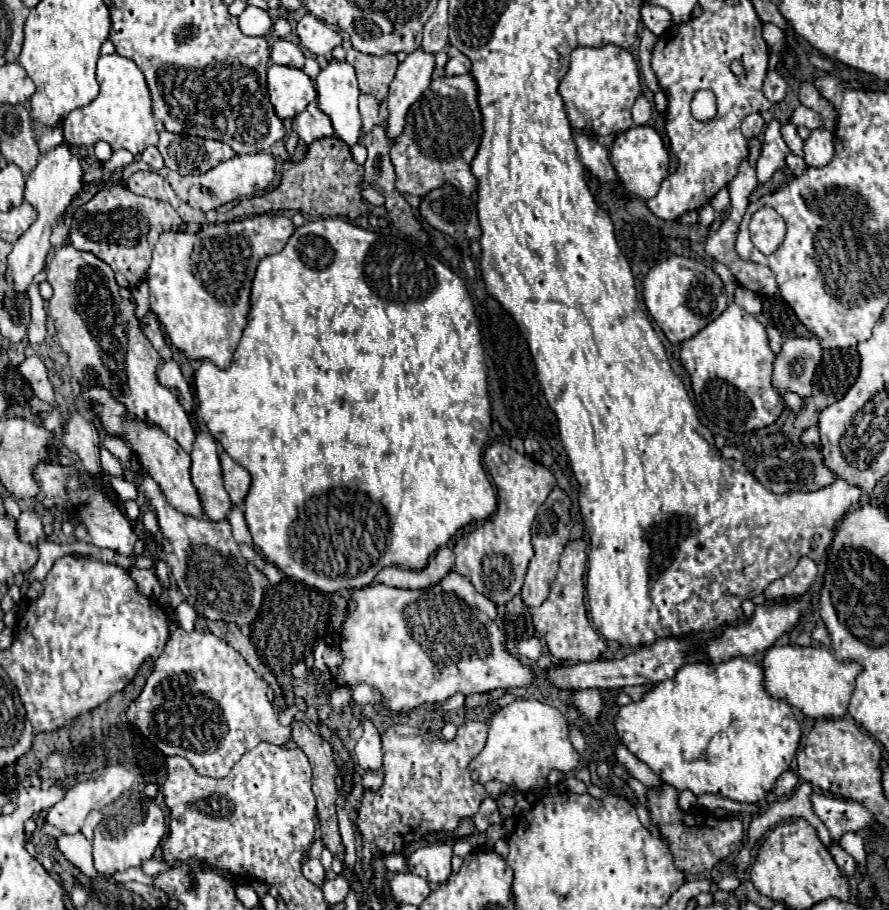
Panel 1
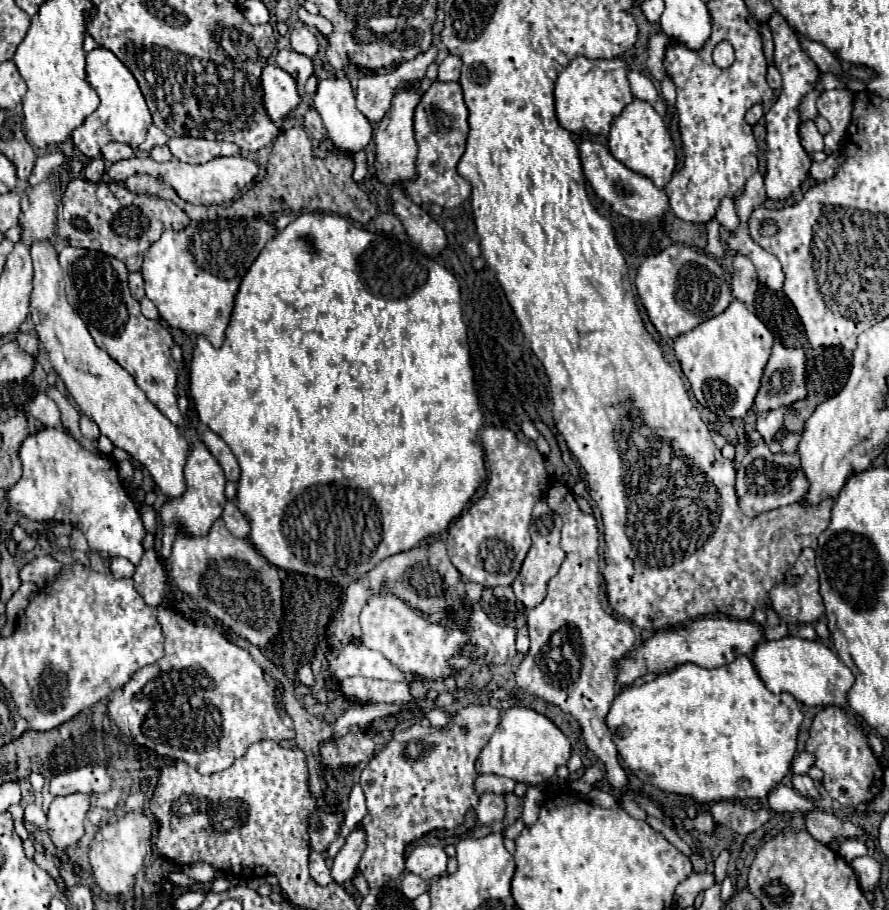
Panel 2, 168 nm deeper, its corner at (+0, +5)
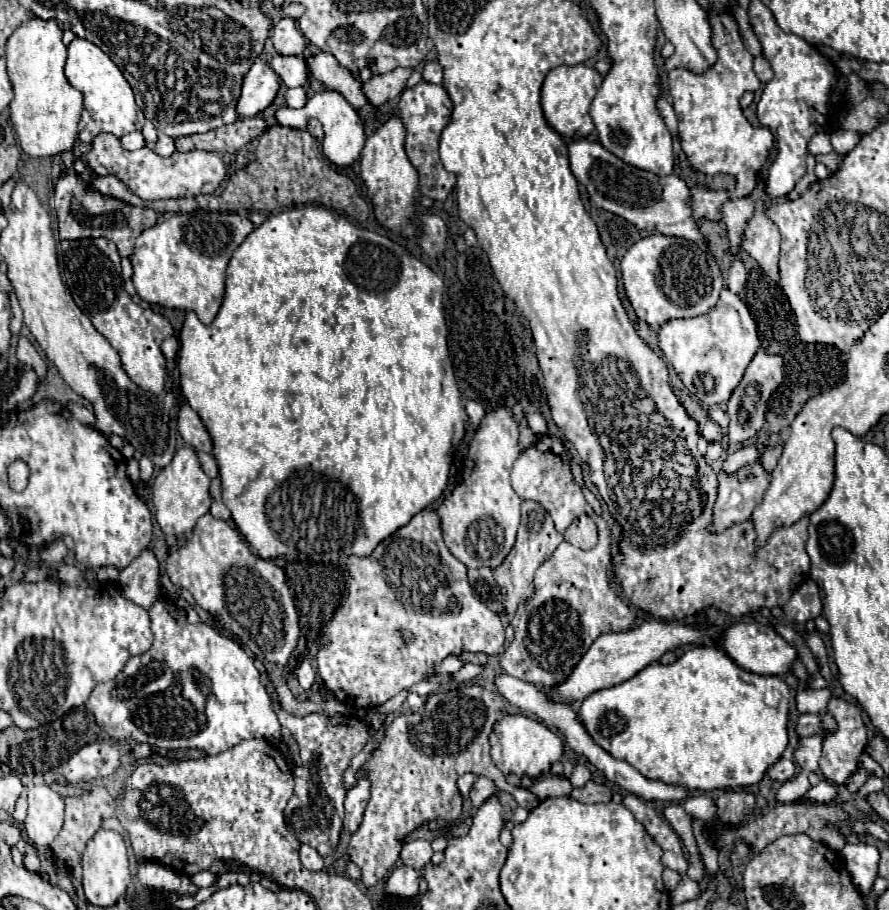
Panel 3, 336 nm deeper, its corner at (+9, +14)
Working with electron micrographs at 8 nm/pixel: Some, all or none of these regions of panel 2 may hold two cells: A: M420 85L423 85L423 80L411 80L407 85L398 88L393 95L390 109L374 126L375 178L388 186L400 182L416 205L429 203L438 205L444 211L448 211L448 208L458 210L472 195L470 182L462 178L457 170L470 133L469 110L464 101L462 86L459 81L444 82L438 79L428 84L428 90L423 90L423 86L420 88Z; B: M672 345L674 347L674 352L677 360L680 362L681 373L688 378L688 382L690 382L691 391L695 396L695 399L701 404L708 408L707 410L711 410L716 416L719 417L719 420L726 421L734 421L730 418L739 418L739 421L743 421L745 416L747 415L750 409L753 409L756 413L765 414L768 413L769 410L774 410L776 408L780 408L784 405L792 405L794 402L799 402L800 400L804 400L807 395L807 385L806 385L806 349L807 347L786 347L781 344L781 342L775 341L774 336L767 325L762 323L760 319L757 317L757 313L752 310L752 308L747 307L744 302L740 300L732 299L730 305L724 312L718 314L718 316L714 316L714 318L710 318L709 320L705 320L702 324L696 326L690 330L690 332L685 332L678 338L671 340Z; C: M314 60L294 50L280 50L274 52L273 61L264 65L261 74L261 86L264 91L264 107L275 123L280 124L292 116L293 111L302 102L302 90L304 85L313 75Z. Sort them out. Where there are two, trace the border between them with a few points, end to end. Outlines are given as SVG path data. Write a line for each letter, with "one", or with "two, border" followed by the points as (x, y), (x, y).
A: two, border (422, 89), (412, 116), (417, 147), (415, 175), (402, 183)
B: two, border (775, 341), (771, 346), (769, 358), (763, 368), (753, 408)
C: two, border (272, 61), (295, 80), (296, 87), (300, 91)

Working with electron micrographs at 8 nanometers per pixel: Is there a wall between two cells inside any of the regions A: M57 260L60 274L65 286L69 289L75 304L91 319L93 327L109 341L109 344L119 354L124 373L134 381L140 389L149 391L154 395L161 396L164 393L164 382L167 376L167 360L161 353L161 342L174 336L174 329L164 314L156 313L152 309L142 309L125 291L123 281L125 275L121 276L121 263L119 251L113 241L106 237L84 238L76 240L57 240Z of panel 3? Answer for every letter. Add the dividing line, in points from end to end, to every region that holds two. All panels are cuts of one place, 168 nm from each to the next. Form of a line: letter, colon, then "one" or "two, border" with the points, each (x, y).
A: one

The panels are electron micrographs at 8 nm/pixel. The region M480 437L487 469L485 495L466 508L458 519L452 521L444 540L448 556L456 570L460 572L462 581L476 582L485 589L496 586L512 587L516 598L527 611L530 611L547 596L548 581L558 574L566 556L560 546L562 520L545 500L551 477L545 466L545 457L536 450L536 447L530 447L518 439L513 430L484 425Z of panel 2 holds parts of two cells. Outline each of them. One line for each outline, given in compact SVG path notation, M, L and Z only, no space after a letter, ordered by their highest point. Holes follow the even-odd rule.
M484 425L480 431L480 437L487 469L487 481L484 483L485 495L466 508L458 519L452 521L444 541L450 561L460 572L462 581L476 582L485 589L496 588L496 586L511 587L530 549L529 528L533 506L536 501L545 497L546 490L550 487L551 477L545 466L545 457L536 450L536 447L530 447L518 439L513 430Z
M545 497L536 501L529 528L531 534L530 549L522 563L518 577L511 584L514 595L527 608L527 611L542 603L544 597L547 596L548 581L558 574L560 566L564 562L566 554L560 546L561 528L563 528L563 523L559 514L552 511Z

